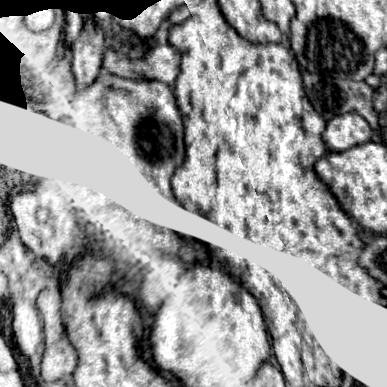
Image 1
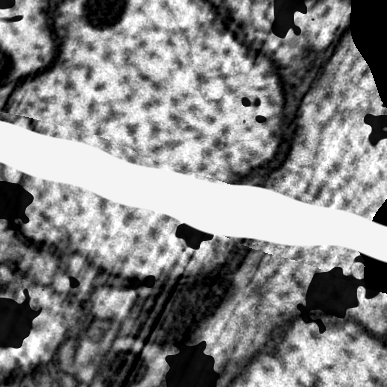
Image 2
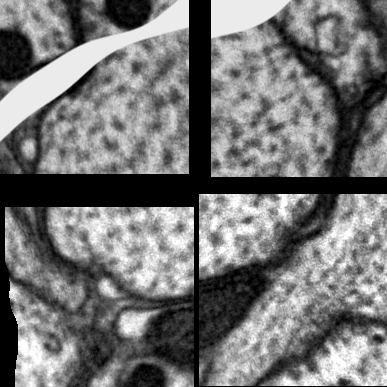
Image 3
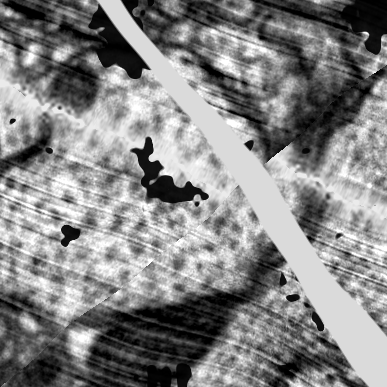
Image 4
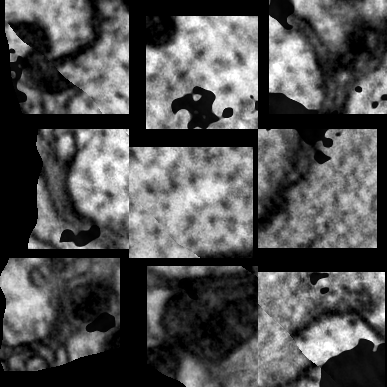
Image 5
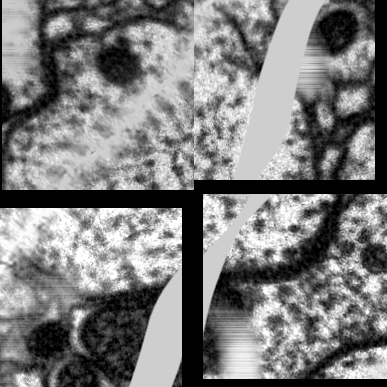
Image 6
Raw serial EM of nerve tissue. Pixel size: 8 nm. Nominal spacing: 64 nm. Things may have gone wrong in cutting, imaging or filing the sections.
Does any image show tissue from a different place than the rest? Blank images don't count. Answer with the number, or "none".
1

